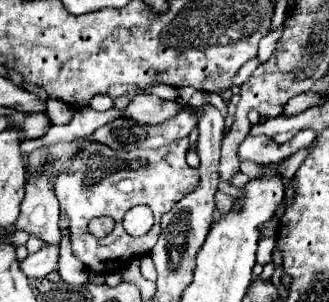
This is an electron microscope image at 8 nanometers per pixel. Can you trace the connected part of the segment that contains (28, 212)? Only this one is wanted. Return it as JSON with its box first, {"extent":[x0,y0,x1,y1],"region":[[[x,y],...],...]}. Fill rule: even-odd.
{"extent":[19,140,83,246],"region":[[[73,140],[69,144],[55,144],[47,148],[39,148],[29,154],[29,166],[27,166],[27,184],[25,184],[25,198],[21,202],[21,214],[19,214],[19,230],[27,230],[29,234],[35,234],[43,238],[47,244],[59,246],[61,230],[59,230],[59,202],[55,200],[51,180],[59,172],[67,170],[67,164],[71,164],[71,156],[81,148],[83,140]]]}

